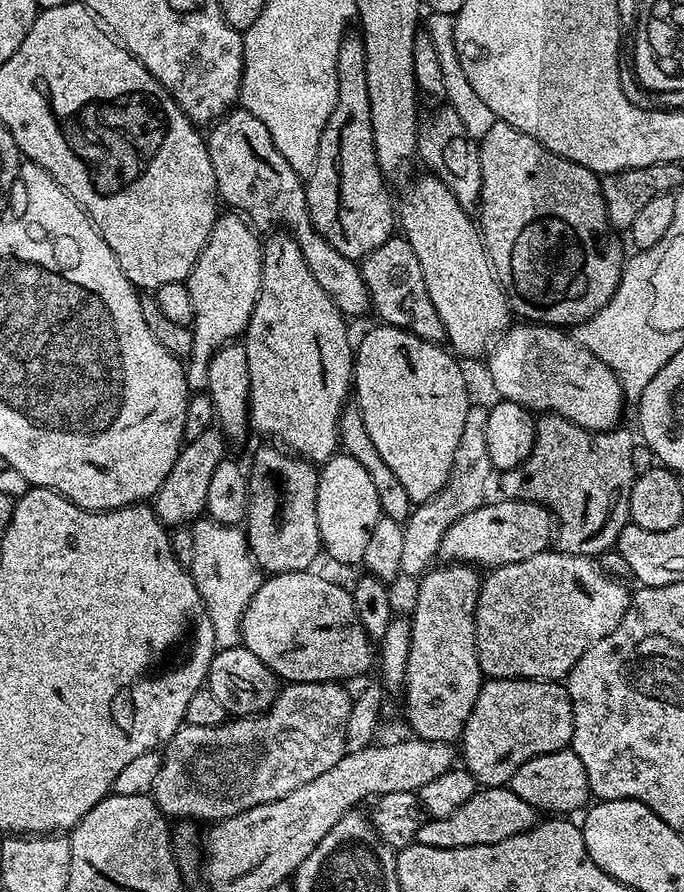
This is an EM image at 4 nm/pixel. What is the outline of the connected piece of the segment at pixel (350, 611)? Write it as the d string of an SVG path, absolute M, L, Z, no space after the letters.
M316 570L306 572L278 572L261 579L258 590L254 596L250 598L250 602L246 606L246 610L240 619L240 644L248 648L250 654L257 656L277 678L281 681L291 682L293 684L326 683L328 681L348 682L351 676L362 675L371 664L372 667L374 664L374 644L373 641L369 639L366 630L363 629L362 622L359 621L351 591L349 591L347 587L344 589L342 585L335 584L332 580L327 580L324 576L319 576Z

